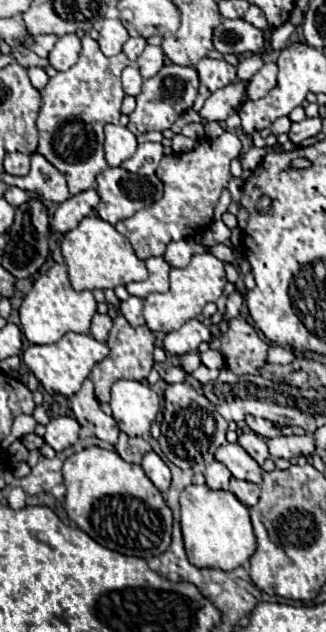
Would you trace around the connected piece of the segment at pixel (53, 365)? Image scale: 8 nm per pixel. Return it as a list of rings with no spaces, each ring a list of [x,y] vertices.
[[[66,332],[58,342],[48,344],[48,346],[38,346],[38,344],[30,344],[22,358],[24,364],[32,370],[32,374],[40,380],[42,388],[50,394],[64,394],[64,396],[72,396],[80,390],[84,378],[90,374],[92,366],[98,364],[102,358],[106,358],[110,354],[108,346],[104,342],[94,340],[88,334],[76,334],[76,332]]]

